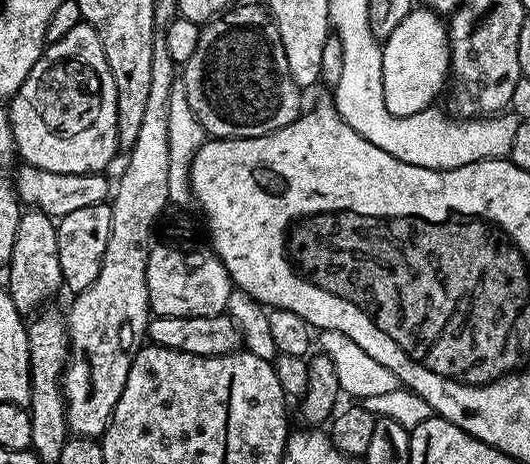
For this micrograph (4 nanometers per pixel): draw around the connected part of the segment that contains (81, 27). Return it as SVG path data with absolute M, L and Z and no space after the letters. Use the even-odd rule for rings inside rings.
M85 22L72 26L72 30L68 30L68 34L64 34L64 38L47 43L45 52L48 54L64 54L64 56L82 56L84 60L82 62L88 62L90 66L94 66L98 72L107 72L108 74L100 74L104 78L104 82L98 86L96 78L92 76L98 76L98 74L84 74L86 76L86 84L92 84L88 86L88 92L80 92L80 102L104 102L104 110L100 112L100 116L96 118L96 122L90 126L90 128L98 128L98 130L84 130L84 134L72 138L72 144L66 146L64 150L58 150L58 152L40 152L40 150L17 150L17 155L21 157L25 163L36 166L40 170L52 170L56 174L84 174L85 172L101 172L107 171L106 167L114 160L114 152L116 153L116 82L112 82L112 70L108 70L108 62L104 58L104 46L100 42L100 38L96 34L96 30L91 24ZM100 90L102 94L98 94ZM74 144L78 144L80 148L74 148Z

